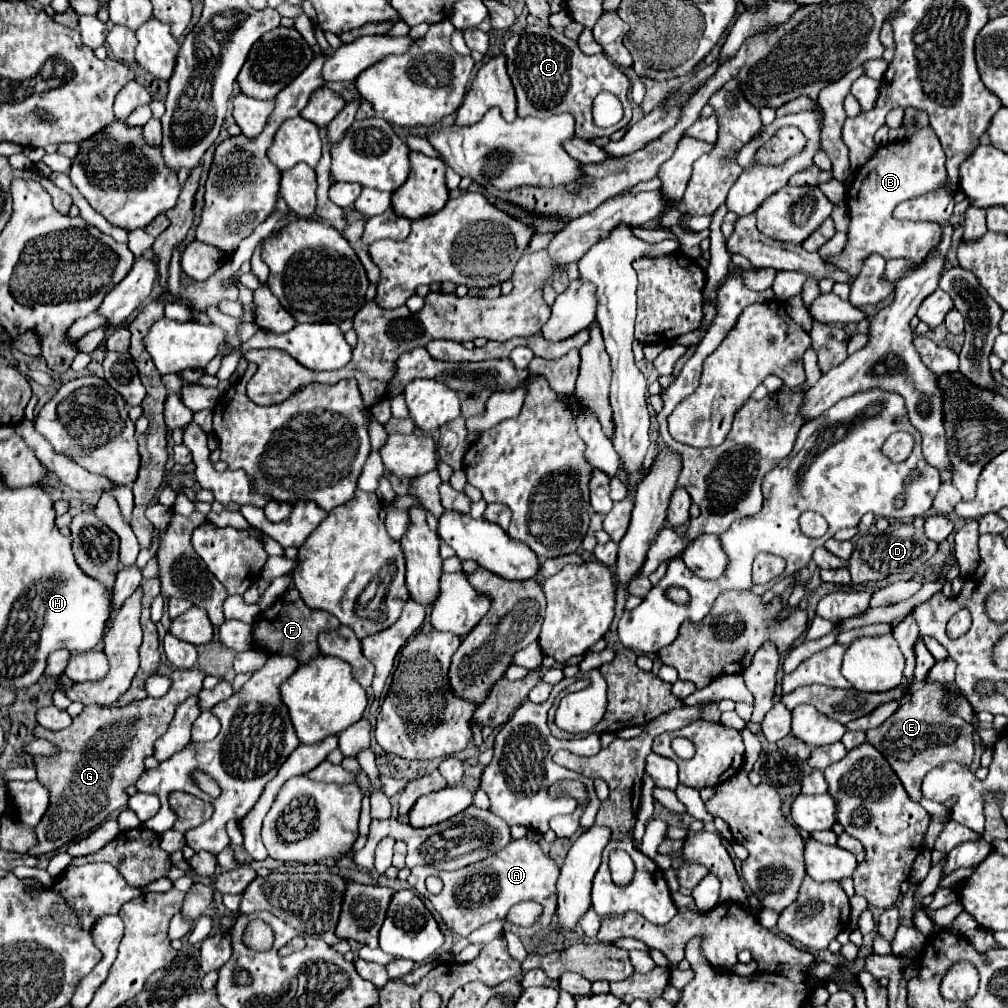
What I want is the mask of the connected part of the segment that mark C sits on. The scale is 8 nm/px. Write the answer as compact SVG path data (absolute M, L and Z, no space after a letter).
M541 24L535 26L527 26L521 32L515 32L507 42L505 42L505 58L507 58L507 70L509 70L509 78L515 86L517 92L517 114L523 116L537 116L543 118L543 110L551 110L551 114L559 114L559 112L569 112L575 116L575 136L583 138L583 140L595 140L599 136L609 136L613 132L613 128L599 128L593 122L593 100L599 92L611 92L615 94L625 110L625 118L619 126L627 126L631 120L631 100L628 98L628 90L631 86L627 76L605 56L605 54L595 54L595 56L587 56L579 50L577 42L569 40L563 36L563 30L559 28L547 28Z

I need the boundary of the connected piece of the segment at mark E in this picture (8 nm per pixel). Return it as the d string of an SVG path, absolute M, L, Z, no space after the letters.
M941 684L921 686L915 690L911 700L903 702L895 714L889 716L889 720L867 732L867 742L887 758L913 800L923 798L921 782L925 774L935 768L935 764L957 762L971 766L973 760L973 726L963 722L959 716L951 716L943 704L945 690Z

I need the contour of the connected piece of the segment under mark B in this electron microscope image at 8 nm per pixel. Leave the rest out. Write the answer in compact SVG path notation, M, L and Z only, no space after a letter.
M931 128L919 130L909 140L897 140L880 146L875 156L857 170L855 180L847 190L847 206L851 216L847 248L841 256L827 258L827 262L847 270L849 274L859 274L863 258L869 254L881 254L885 260L923 260L941 240L941 226L937 226L937 222L901 222L893 218L893 210L909 198L919 198L921 194L929 194L947 184L949 176L945 174L945 152L941 150L941 142Z

